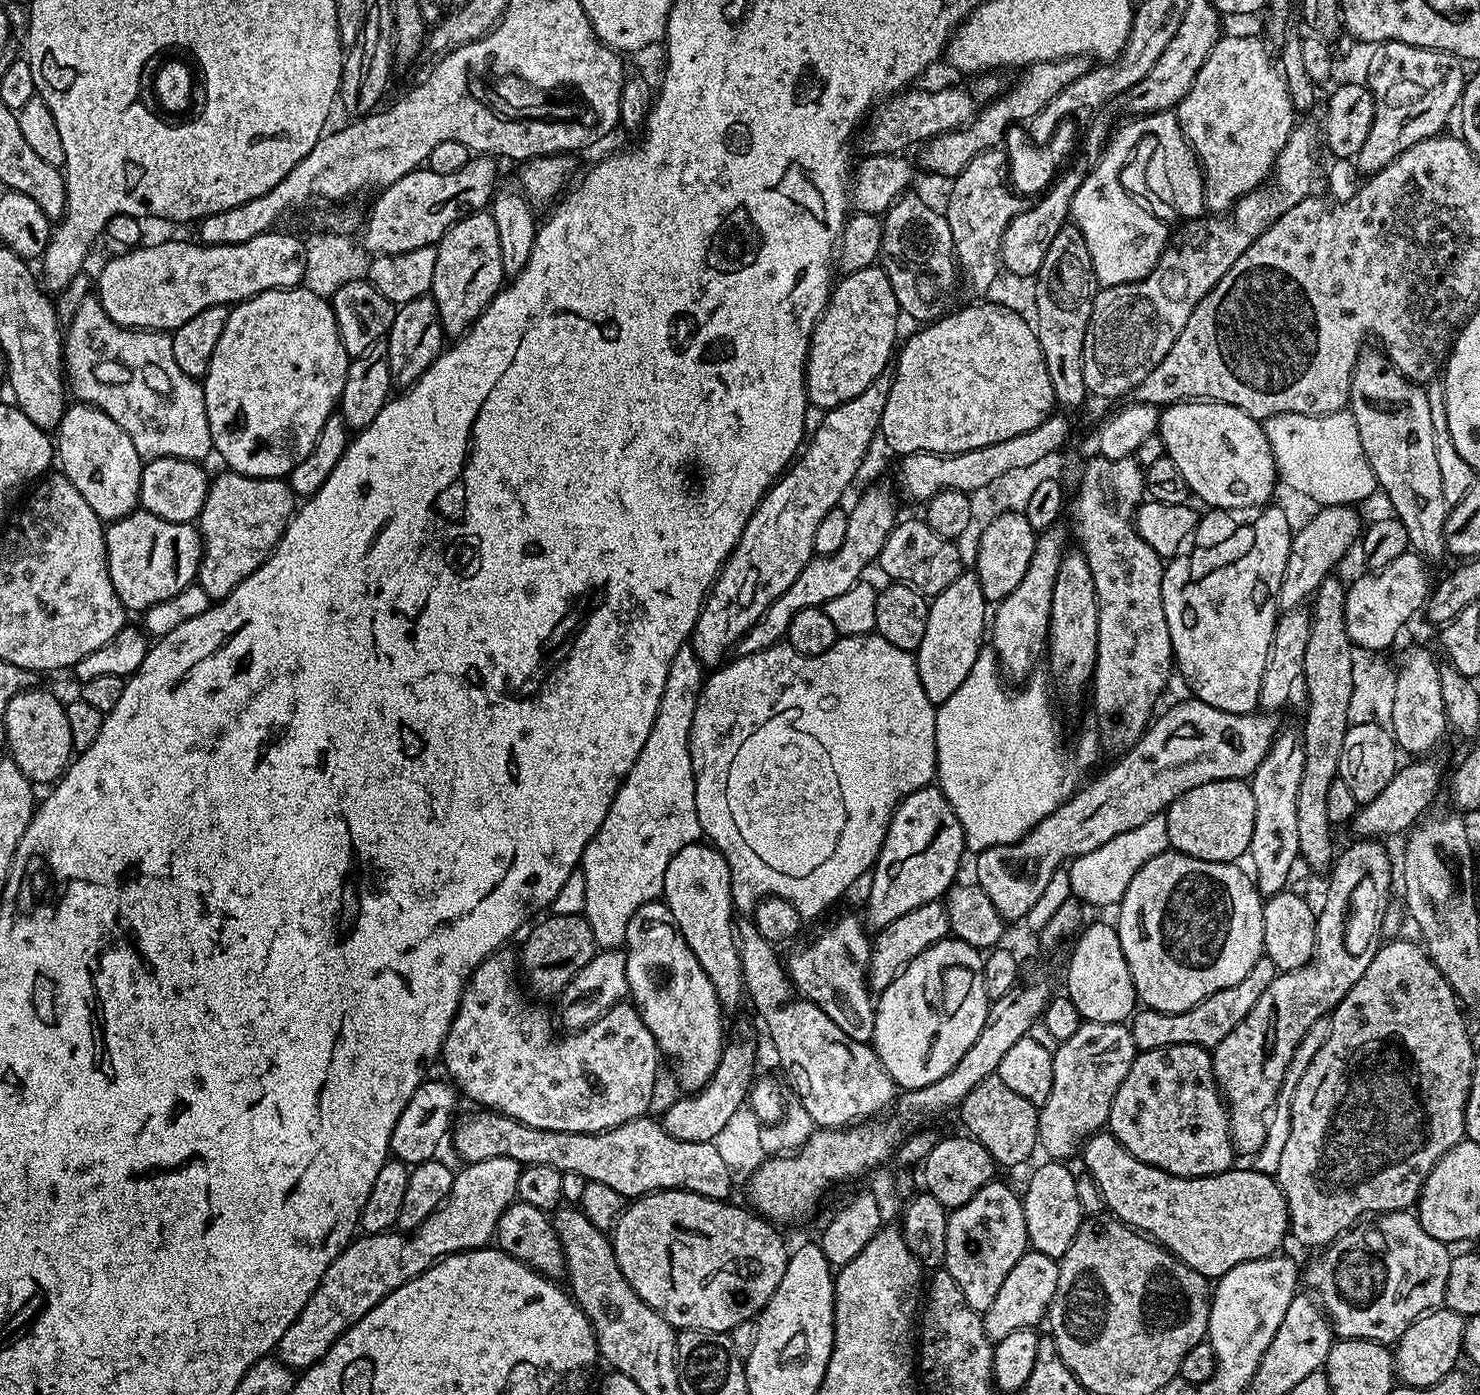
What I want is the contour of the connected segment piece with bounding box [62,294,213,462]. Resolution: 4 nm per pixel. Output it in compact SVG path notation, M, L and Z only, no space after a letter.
M95 295L84 297L82 306L72 315L63 335L64 371L70 392L82 404L93 404L98 410L110 414L134 442L141 461L158 458L182 458L183 460L207 461L213 451L212 435L206 418L204 389L193 377L182 374L178 362L174 362L172 338L167 332L145 332L118 326L106 314Z

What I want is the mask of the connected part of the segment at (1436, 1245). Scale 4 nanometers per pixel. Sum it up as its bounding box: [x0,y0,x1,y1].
[1302,1211,1452,1346]

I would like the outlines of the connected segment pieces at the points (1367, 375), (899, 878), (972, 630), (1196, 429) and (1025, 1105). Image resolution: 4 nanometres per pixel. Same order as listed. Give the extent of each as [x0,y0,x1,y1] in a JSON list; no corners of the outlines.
[[1350,346,1450,563],[867,786,966,928],[914,570,989,706],[1158,400,1278,510],[958,1075,1040,1168]]

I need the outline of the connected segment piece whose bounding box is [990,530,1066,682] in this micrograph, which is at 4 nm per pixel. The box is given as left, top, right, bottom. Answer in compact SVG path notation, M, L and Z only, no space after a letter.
M1049 530L1037 535L1034 558L1030 558L1030 567L1026 570L1025 577L1022 582L1018 582L1013 593L995 605L990 616L990 647L1000 663L1001 673L1009 681L1027 681L1031 677L1028 675L1035 670L1039 660L1041 663L1046 652L1050 602L1054 594L1056 575L1060 569L1060 560L1066 551L1064 540L1058 533L1059 531Z

